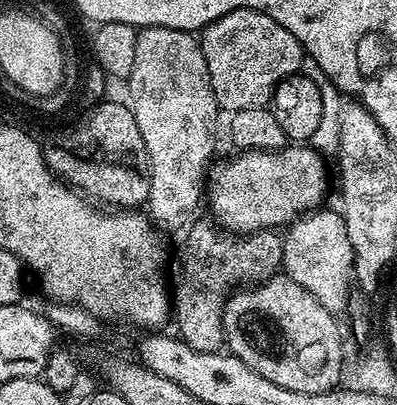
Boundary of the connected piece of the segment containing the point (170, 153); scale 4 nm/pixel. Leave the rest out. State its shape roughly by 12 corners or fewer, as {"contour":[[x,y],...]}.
{"contour":[[139,29],[126,87],[147,213],[202,204],[218,105],[199,39]]}

